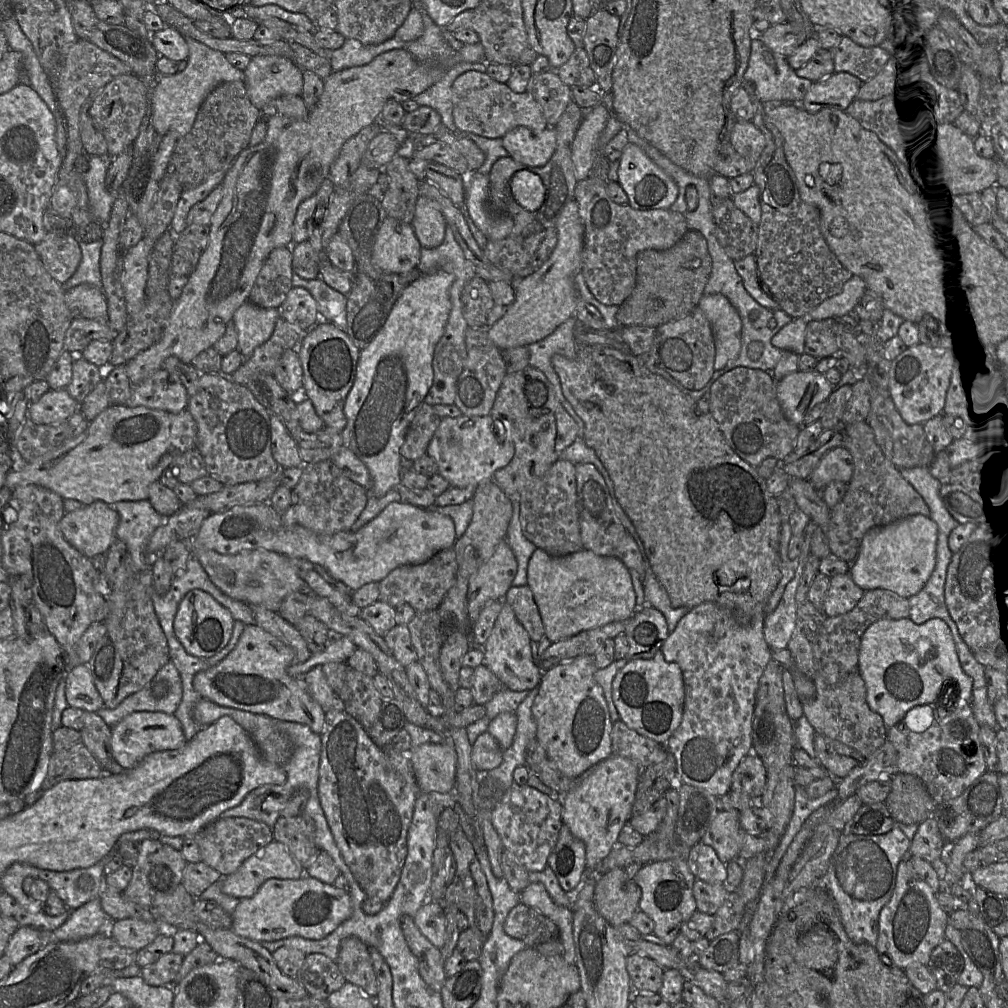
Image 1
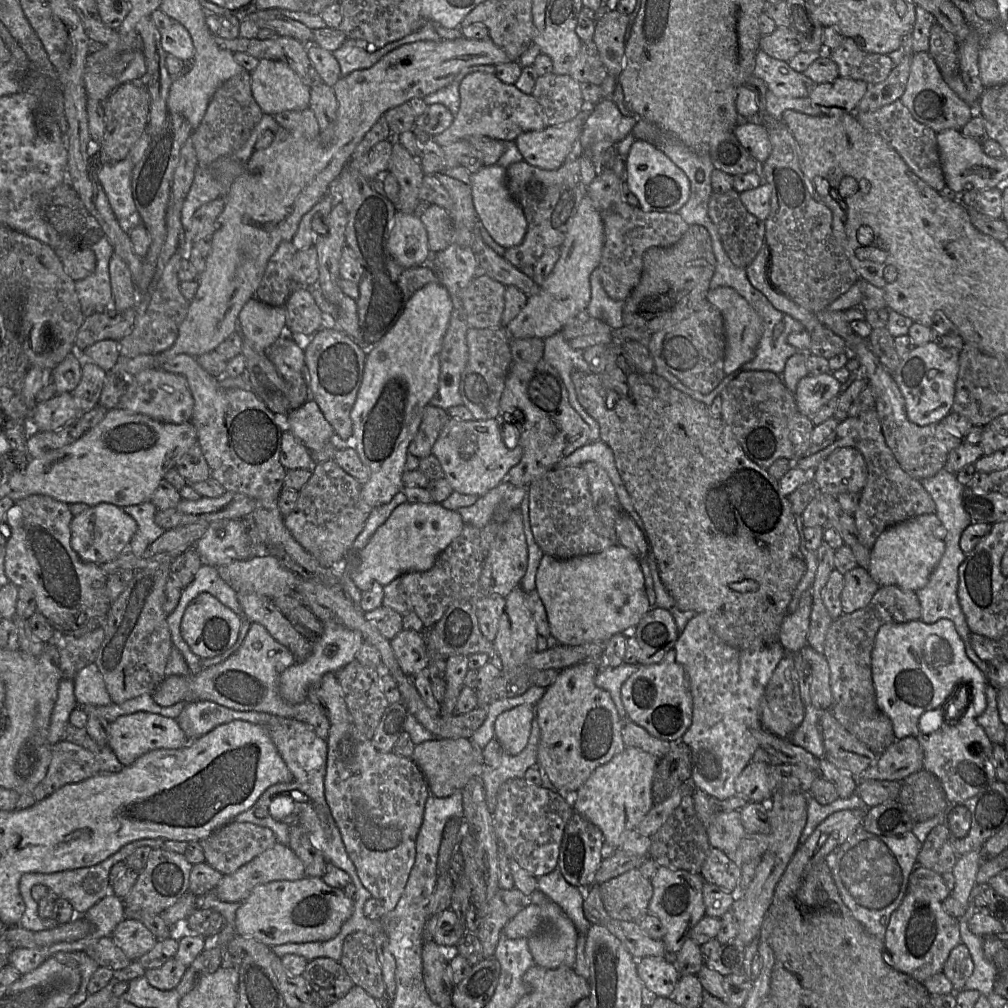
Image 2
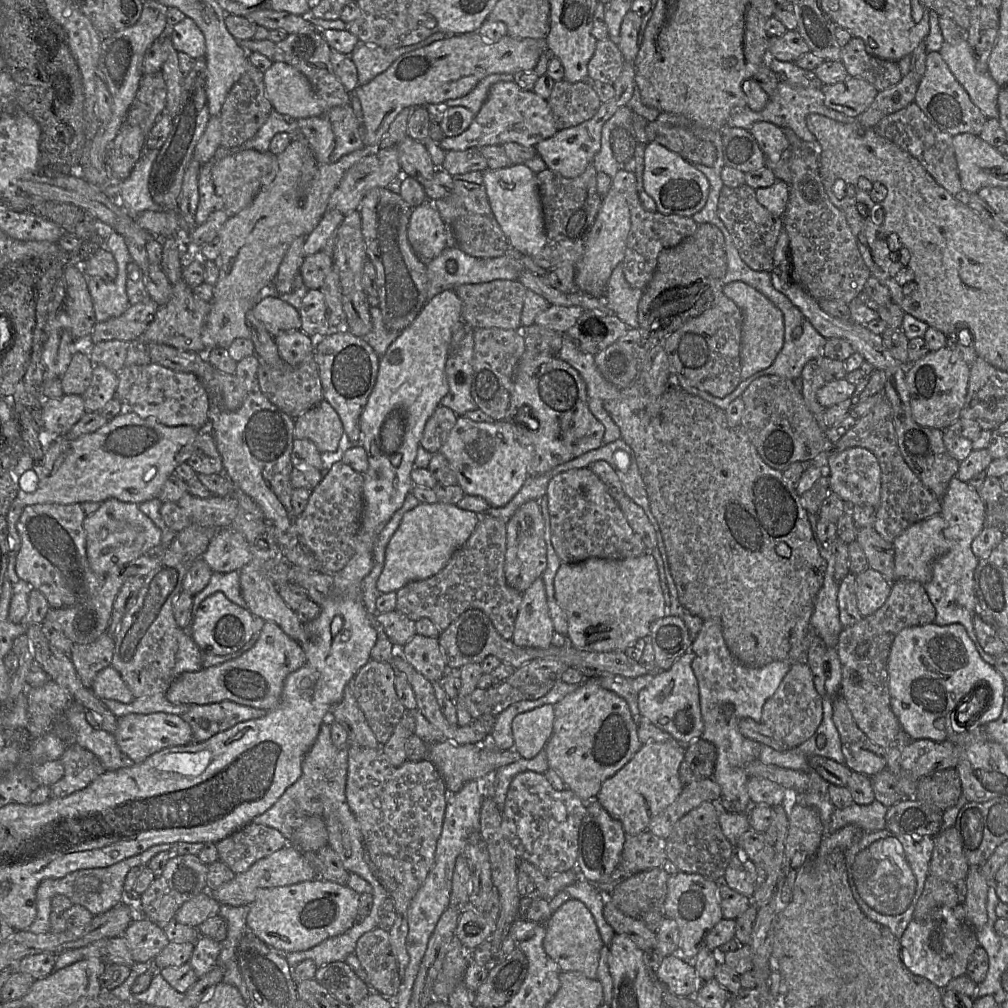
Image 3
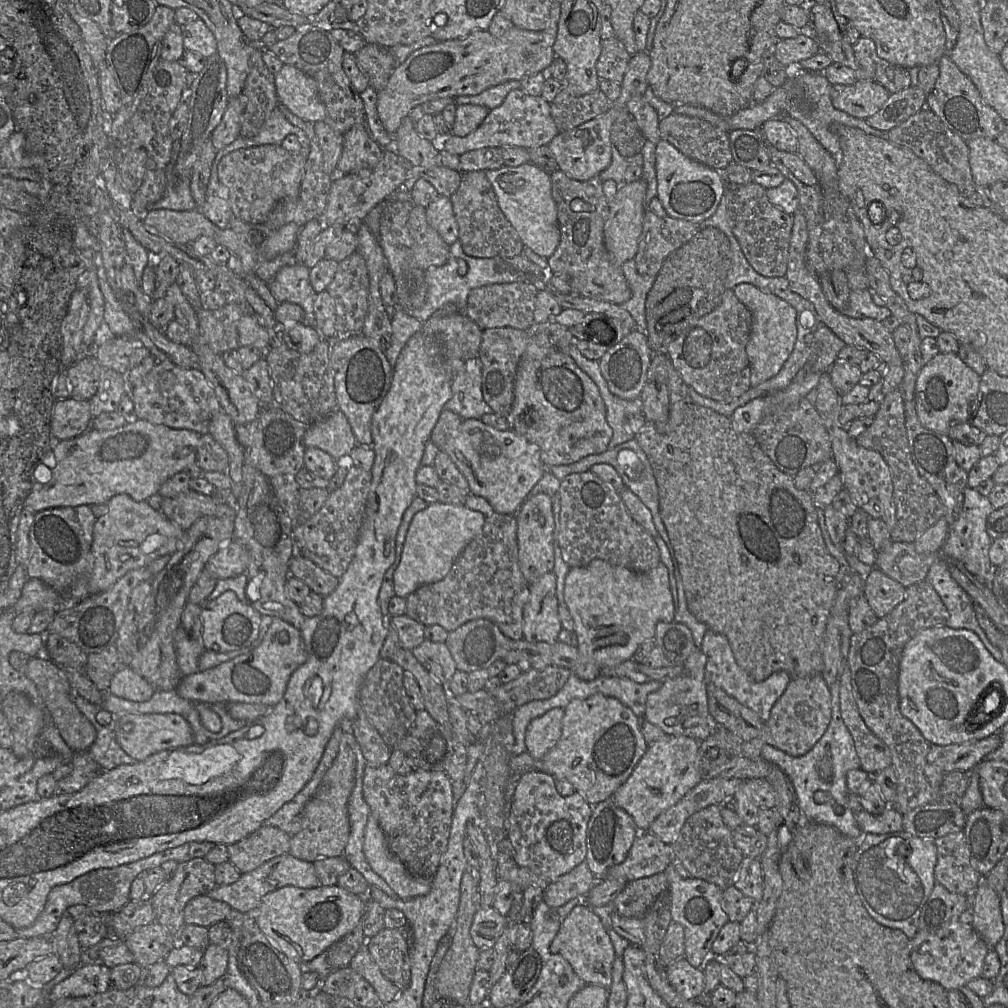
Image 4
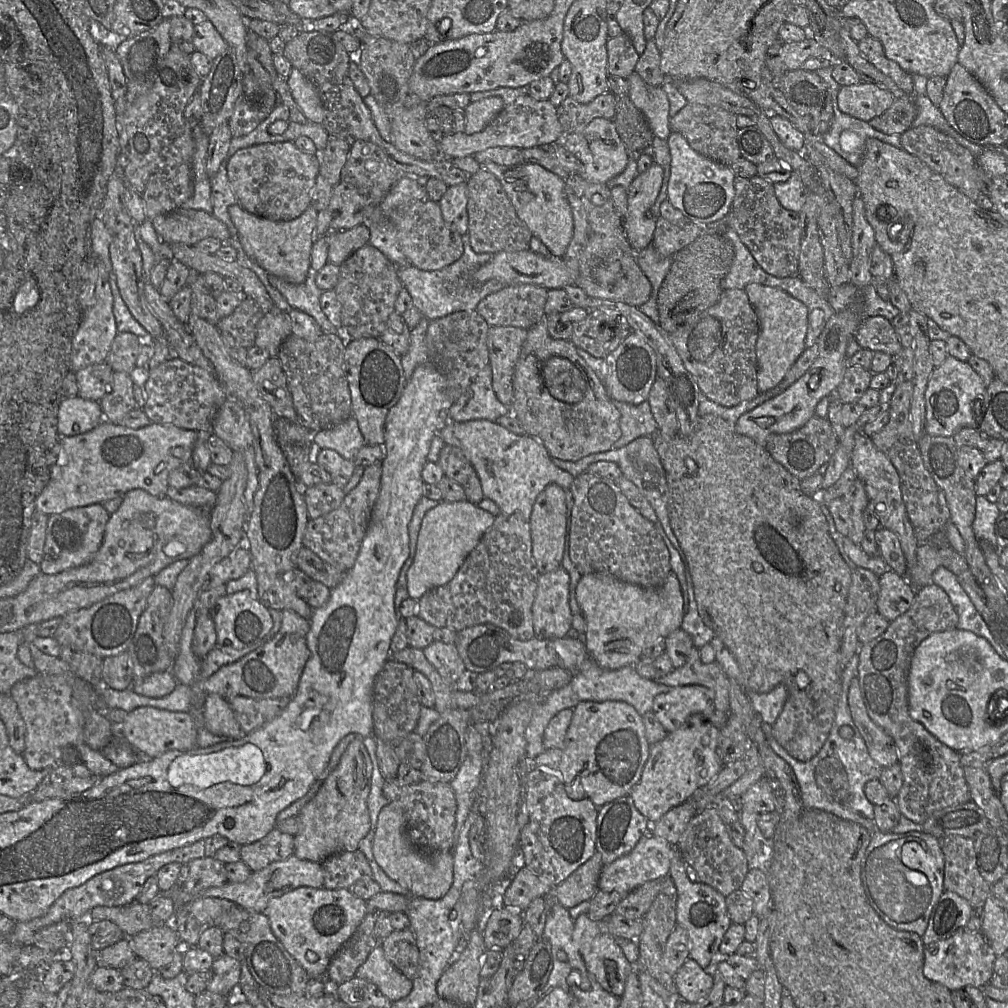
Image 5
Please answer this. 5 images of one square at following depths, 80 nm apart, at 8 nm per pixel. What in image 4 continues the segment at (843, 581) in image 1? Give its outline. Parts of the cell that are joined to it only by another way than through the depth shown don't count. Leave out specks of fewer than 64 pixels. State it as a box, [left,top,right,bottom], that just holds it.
[863,568,905,618]

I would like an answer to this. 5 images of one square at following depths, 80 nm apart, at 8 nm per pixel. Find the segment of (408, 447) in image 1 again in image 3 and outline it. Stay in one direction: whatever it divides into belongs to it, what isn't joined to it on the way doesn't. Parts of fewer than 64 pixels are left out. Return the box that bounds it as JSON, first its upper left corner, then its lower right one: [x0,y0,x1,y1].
[420,405,458,454]

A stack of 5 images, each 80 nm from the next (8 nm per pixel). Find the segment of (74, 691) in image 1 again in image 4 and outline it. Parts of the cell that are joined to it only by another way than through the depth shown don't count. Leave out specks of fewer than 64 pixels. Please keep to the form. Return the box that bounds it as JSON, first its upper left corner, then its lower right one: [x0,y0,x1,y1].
[108,667,156,702]

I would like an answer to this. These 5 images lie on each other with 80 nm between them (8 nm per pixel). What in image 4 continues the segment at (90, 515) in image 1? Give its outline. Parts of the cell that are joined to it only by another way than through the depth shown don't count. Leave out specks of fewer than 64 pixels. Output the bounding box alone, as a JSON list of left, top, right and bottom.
[86,494,185,595]

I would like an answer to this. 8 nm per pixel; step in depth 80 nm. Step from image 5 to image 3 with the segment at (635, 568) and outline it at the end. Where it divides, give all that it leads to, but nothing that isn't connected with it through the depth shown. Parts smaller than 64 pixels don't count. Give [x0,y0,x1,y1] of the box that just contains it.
[545,468,647,563]

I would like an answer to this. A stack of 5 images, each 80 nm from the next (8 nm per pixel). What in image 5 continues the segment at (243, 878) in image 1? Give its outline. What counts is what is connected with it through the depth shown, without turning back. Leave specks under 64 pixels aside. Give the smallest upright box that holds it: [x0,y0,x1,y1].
[160,854,324,912]

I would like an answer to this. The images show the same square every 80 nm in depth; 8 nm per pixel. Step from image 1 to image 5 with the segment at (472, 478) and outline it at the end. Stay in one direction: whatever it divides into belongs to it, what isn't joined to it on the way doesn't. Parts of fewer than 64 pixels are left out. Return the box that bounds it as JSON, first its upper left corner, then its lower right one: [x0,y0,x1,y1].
[439,420,561,521]

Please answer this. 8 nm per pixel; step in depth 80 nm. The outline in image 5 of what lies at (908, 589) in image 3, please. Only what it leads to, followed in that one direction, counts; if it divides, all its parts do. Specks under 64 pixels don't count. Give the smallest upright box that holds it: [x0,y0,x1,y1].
[858,585,971,824]

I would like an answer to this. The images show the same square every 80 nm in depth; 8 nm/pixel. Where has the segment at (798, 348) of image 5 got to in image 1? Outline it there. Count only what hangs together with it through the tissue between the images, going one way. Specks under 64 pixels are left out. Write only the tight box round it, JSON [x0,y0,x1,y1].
[697,294,742,369]

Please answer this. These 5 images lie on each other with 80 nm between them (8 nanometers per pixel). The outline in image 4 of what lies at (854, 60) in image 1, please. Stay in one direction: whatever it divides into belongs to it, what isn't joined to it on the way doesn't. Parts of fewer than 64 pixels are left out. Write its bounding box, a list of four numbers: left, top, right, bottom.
[852,37,912,94]

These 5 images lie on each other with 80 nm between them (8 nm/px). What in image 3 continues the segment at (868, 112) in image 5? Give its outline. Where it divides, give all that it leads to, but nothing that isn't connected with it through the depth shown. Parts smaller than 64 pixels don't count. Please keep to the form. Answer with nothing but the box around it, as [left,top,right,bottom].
[820,77,879,117]

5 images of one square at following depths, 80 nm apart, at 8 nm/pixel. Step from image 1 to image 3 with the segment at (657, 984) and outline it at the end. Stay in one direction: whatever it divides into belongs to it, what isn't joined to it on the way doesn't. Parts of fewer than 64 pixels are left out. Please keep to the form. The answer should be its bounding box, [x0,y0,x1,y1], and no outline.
[655,955,702,998]

